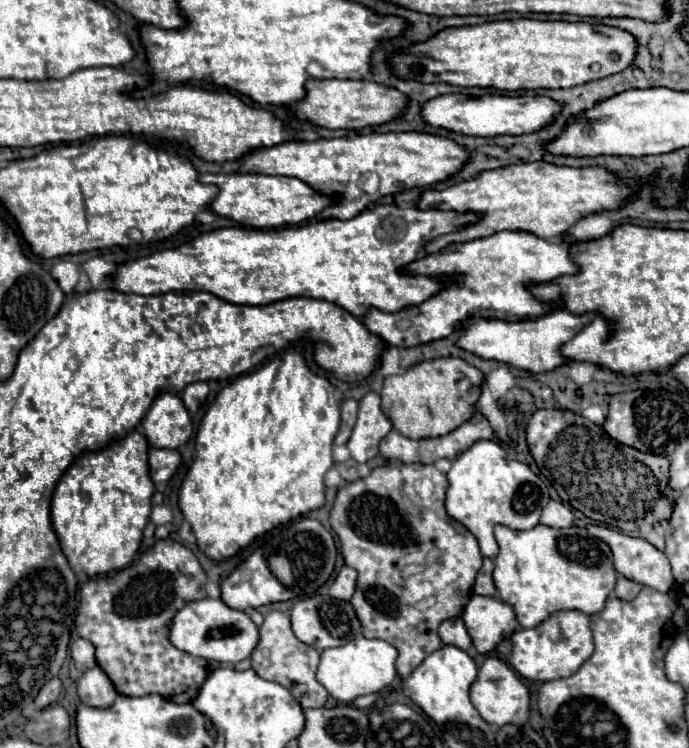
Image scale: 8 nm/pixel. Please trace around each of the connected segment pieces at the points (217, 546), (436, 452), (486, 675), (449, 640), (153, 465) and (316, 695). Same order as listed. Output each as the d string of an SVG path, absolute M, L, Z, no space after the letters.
M294 347L294 349L288 349L284 353L280 353L278 357L274 357L272 361L266 361L260 369L248 373L248 375L242 375L238 379L234 379L232 383L228 383L214 399L214 403L208 407L206 415L202 417L200 421L200 427L198 427L198 433L196 433L196 457L194 457L194 463L182 483L182 489L180 489L180 509L186 517L186 521L192 525L192 531L198 539L198 547L214 561L222 561L226 557L232 557L234 553L238 553L240 549L248 547L258 535L264 535L266 531L286 523L286 521L292 521L300 515L306 515L308 511L314 511L314 509L320 509L324 505L324 475L326 471L334 465L332 461L332 443L334 443L334 437L338 433L338 425L340 425L340 407L338 407L338 401L334 399L334 385L324 377L324 375L316 375L306 359L304 359L304 353L302 353L302 347Z
M474 413L466 423L462 423L460 427L450 431L448 435L434 437L434 439L432 437L428 437L428 439L408 439L408 437L400 435L396 429L392 429L390 435L386 435L386 439L382 439L382 443L380 443L380 455L384 459L398 459L402 463L436 463L438 459L454 459L458 453L462 453L464 449L468 449L470 445L474 445L480 439L498 441L494 431L490 429L490 423L480 413Z
M488 657L484 665L478 669L478 677L470 687L470 701L476 707L476 711L480 713L480 717L490 725L498 725L498 727L508 725L508 723L520 725L528 719L530 693L524 687L524 683L516 677L514 669L510 669L498 657Z
M454 617L454 619L446 619L440 623L440 639L444 645L456 645L460 649L468 649L472 643L470 643L470 635L464 627L464 621L460 617Z
M150 449L148 453L148 461L150 461L150 477L156 485L158 491L164 491L170 477L176 473L178 465L180 465L180 453L178 451L158 451L158 449Z
M272 611L264 617L264 623L258 629L258 633L260 633L260 641L252 651L252 669L260 677L268 681L276 681L282 687L286 687L302 707L324 707L328 701L328 691L316 681L316 667L320 653L314 647L294 637L290 627L290 617L286 613Z

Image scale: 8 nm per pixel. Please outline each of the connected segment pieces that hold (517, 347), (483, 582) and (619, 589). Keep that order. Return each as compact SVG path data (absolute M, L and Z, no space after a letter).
M556 309L550 315L544 315L536 321L486 321L486 319L470 319L464 323L464 333L458 337L458 345L482 359L494 359L500 363L514 365L518 369L526 369L530 373L552 371L560 365L566 365L568 359L560 353L560 347L568 343L584 325L588 325L596 313L574 315L566 309Z
M484 559L484 565L478 571L478 577L476 577L476 583L474 583L474 593L476 595L496 597L496 587L494 587L494 581L492 581L492 569L494 569L492 559Z
M618 577L618 583L616 583L616 597L618 599L622 599L622 601L630 601L630 599L634 599L636 595L638 595L638 591L640 591L642 587L638 585L638 583L634 583L634 581L628 581L626 577Z

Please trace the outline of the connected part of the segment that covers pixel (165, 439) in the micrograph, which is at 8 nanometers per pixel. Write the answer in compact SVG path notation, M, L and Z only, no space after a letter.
M164 393L154 399L146 417L142 419L144 435L152 447L176 449L192 435L190 415L182 399L174 393Z

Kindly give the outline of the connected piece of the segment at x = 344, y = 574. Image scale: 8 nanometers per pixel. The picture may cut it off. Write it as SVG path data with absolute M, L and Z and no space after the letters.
M342 567L340 573L336 575L334 583L330 585L328 595L334 599L348 601L354 595L354 589L356 589L356 571L350 567Z

